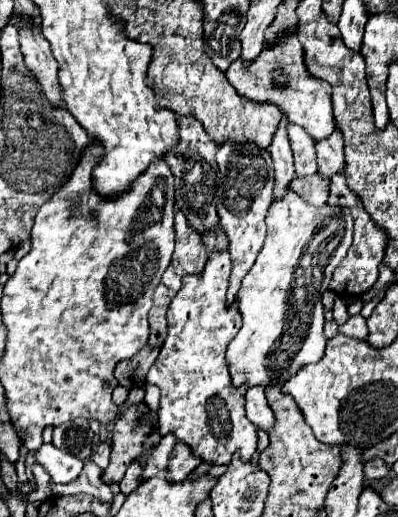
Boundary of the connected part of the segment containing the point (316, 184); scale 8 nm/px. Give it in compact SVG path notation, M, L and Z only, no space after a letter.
M313 174L311 178L295 178L291 182L291 190L297 192L305 202L313 206L323 206L329 196L329 182L319 178L319 174Z

